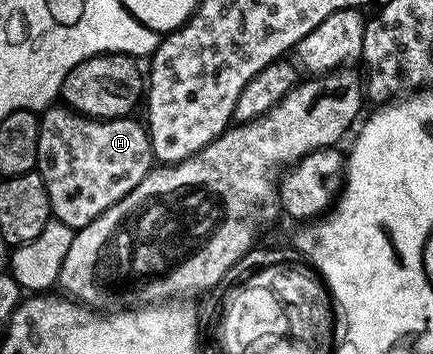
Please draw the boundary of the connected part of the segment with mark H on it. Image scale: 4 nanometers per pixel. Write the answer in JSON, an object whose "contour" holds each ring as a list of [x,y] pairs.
{"contour":[[[60,103],[43,110],[35,172],[46,183],[53,218],[72,230],[81,229],[142,183],[154,158],[148,130],[134,118],[129,115],[101,121]]]}

